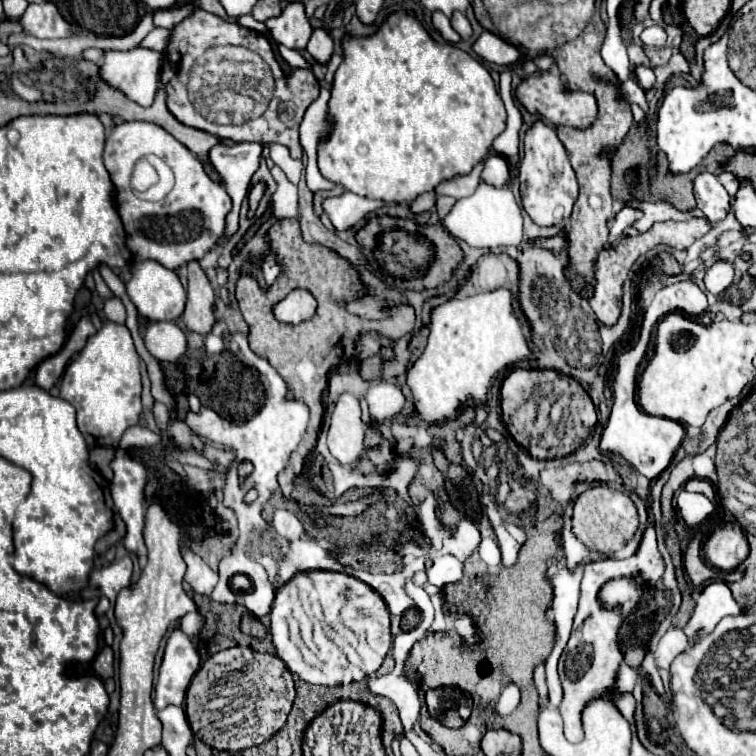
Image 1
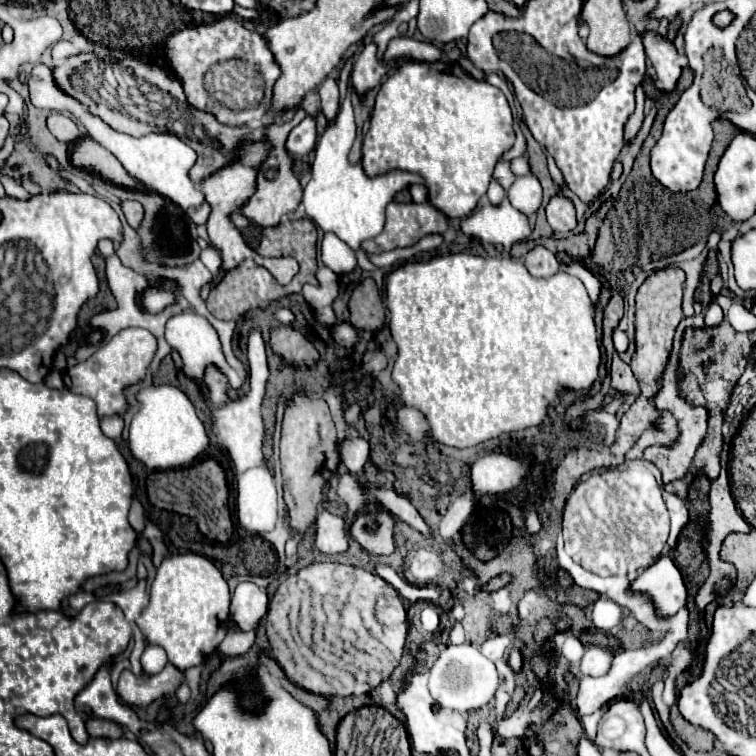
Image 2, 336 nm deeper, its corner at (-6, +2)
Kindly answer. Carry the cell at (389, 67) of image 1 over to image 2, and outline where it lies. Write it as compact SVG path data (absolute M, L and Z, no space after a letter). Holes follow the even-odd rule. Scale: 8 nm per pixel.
M406 59L394 75L382 83L374 99L370 127L362 141L362 169L368 177L378 177L388 171L418 173L426 179L428 199L436 209L450 217L466 217L486 193L496 161L512 147L512 143L512 111L498 87L470 77L458 63Z

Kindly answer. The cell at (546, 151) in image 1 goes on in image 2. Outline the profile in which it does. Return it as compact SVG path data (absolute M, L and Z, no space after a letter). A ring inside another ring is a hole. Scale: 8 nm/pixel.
M562 193L554 195L546 205L546 219L550 227L558 233L568 233L576 227L576 207L572 199L564 197Z

